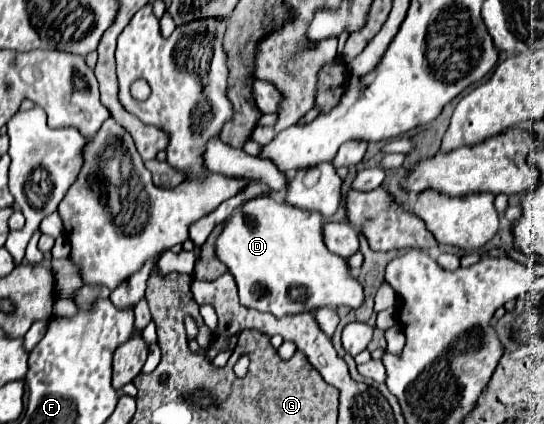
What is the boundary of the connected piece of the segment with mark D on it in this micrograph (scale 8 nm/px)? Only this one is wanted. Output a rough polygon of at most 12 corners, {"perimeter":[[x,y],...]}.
{"perimeter":[[247,201],[217,239],[245,307],[361,307],[317,211]]}

